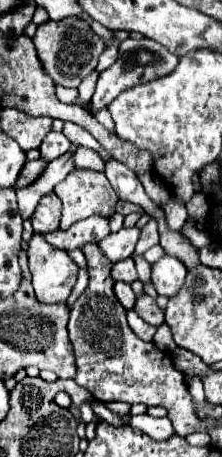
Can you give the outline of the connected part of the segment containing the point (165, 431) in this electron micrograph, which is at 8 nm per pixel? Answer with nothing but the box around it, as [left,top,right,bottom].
[128,414,174,440]

